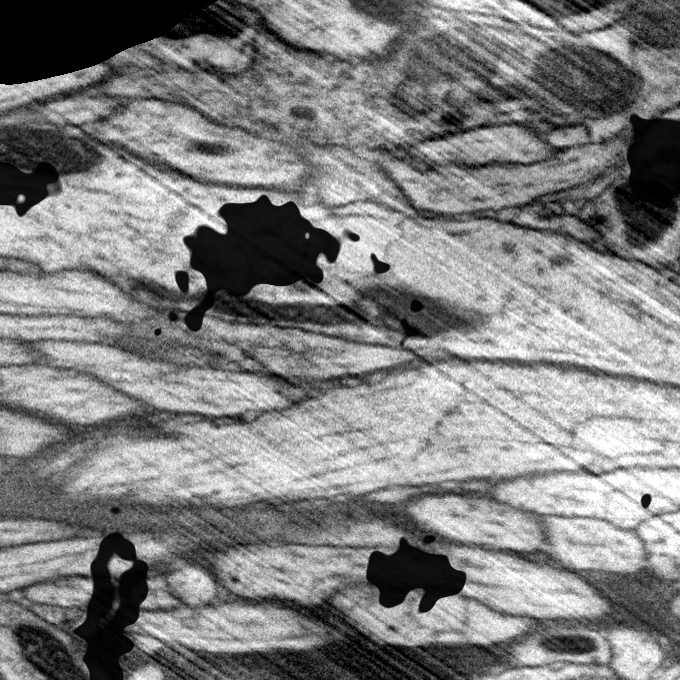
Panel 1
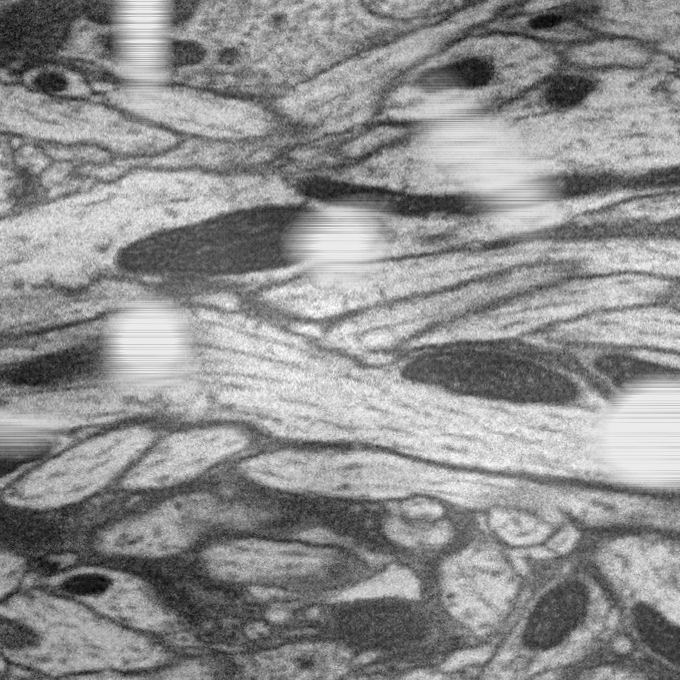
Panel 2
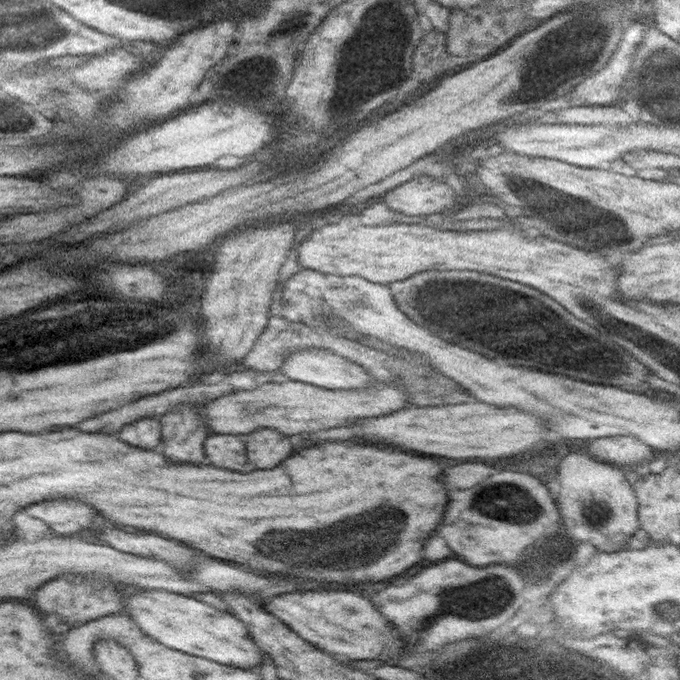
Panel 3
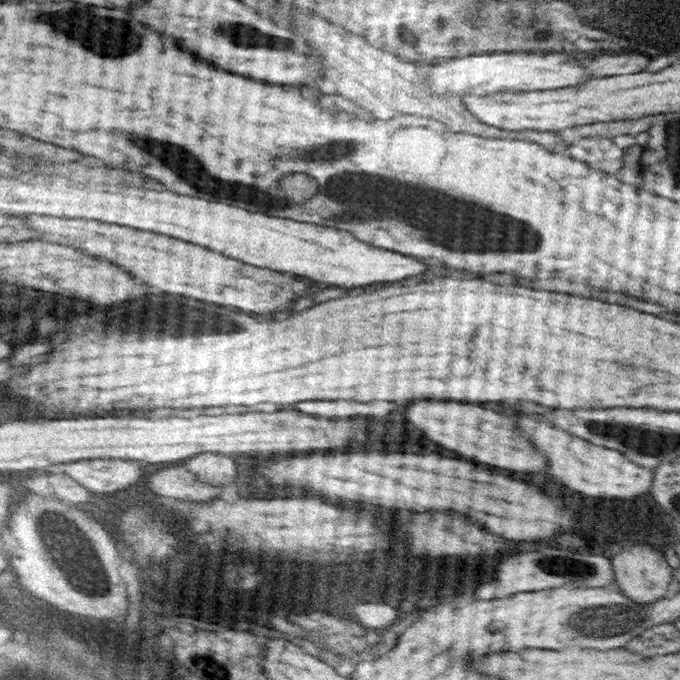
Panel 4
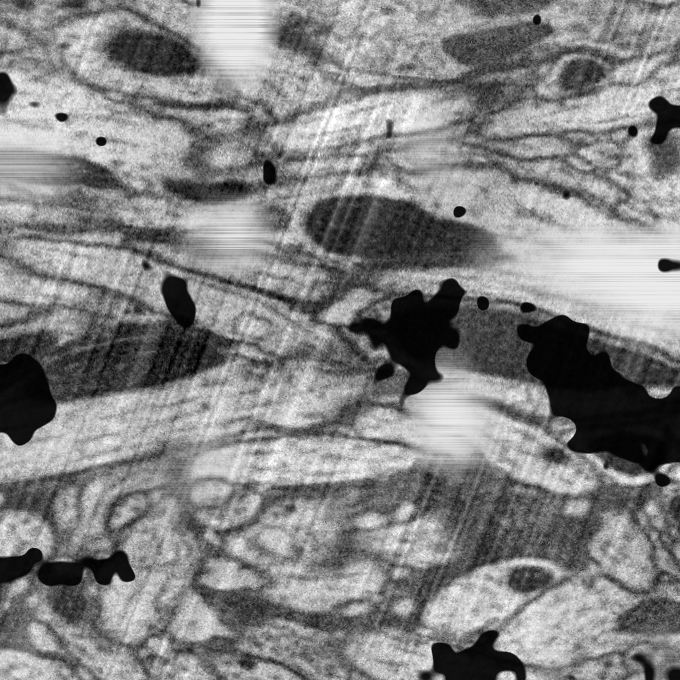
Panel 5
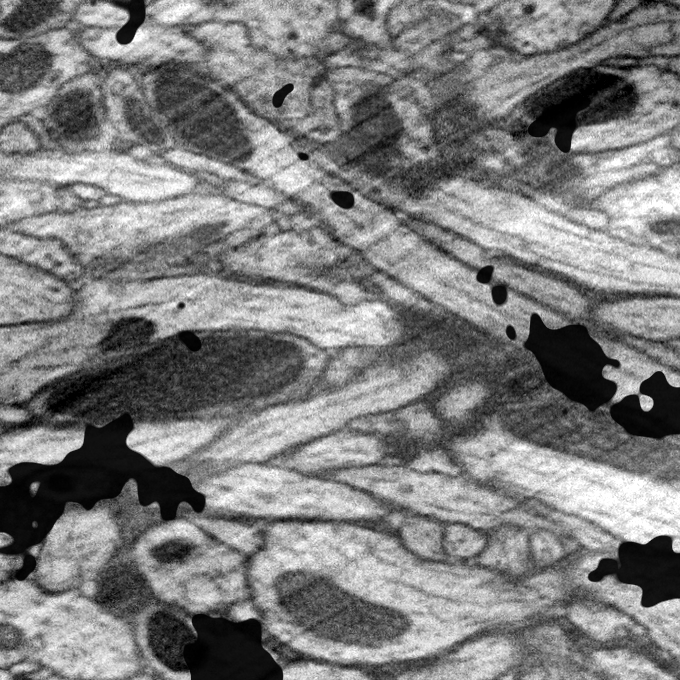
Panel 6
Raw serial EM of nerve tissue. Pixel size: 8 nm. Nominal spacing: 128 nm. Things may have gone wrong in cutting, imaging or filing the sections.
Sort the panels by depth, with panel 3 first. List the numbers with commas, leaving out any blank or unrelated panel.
3, 6, 5, 2, 4, 1

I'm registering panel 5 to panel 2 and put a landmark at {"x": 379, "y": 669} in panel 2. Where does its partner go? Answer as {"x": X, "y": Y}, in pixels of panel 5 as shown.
{"x": 244, "y": 656}

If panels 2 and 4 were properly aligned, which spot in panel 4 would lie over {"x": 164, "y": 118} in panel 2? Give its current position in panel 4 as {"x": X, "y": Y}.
{"x": 501, "y": 92}

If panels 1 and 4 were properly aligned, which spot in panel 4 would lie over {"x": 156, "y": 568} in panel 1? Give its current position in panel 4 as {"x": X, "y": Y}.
{"x": 174, "y": 455}

